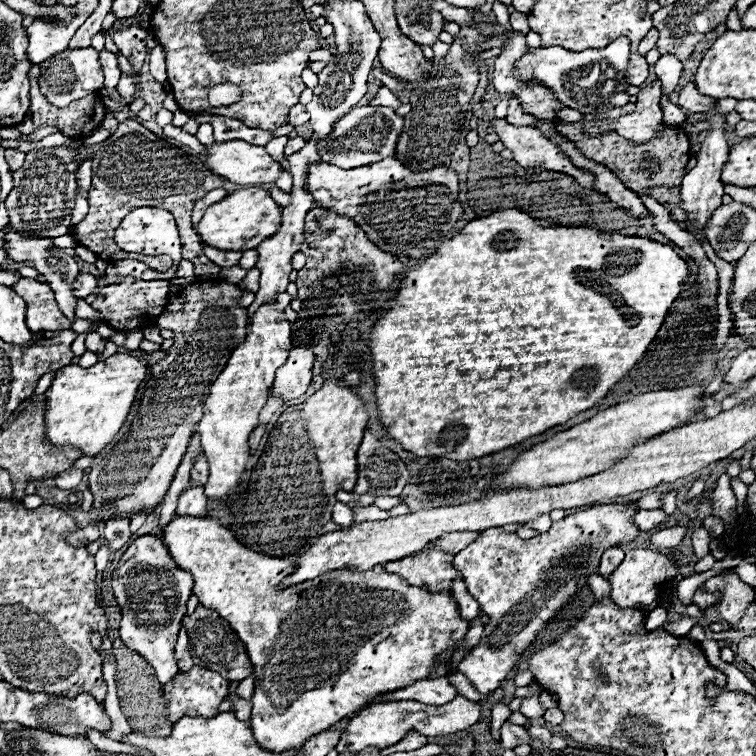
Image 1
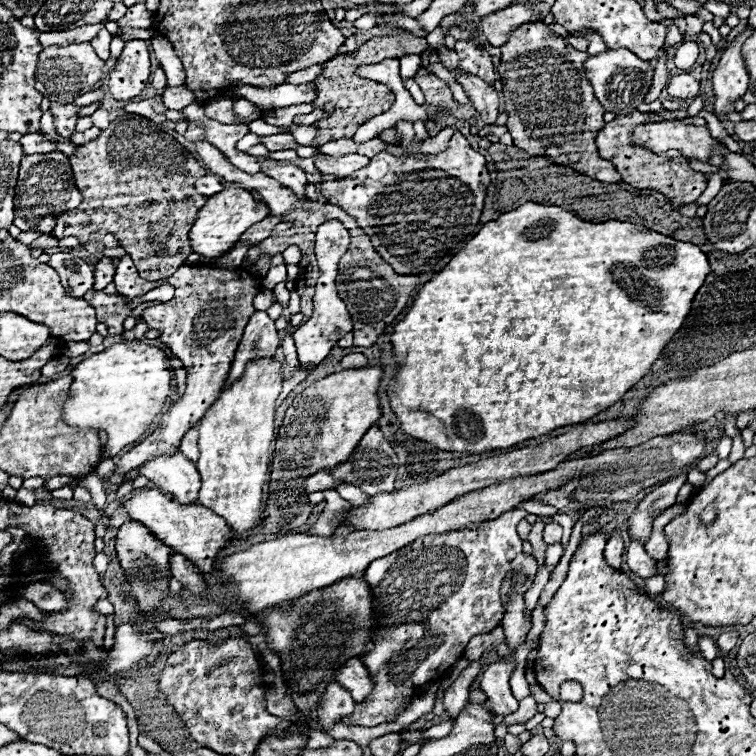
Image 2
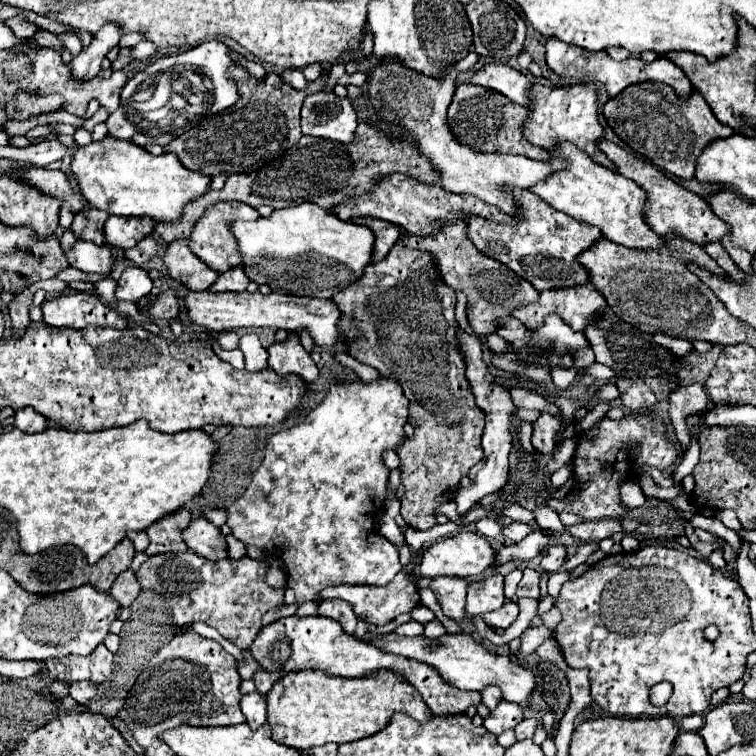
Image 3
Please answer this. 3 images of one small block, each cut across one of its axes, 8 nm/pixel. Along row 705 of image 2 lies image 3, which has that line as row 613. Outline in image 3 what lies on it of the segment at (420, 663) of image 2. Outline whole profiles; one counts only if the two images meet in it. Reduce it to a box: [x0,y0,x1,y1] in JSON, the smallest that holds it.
[322,570,420,624]

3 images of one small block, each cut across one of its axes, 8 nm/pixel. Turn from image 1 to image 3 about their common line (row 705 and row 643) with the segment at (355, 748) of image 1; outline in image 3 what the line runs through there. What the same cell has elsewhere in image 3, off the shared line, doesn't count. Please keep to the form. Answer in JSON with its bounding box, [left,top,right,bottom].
[372,634,538,708]

